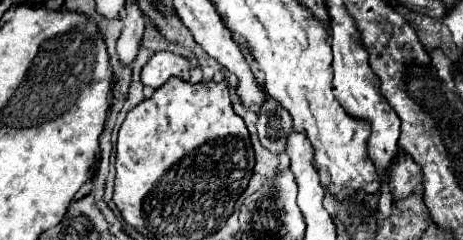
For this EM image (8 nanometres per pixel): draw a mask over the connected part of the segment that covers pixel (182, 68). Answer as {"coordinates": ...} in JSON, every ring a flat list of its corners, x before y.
{"coordinates":[[157,52,141,70,141,84,147,90,161,88,169,78,177,76,181,80,189,80,189,62,171,52]]}

